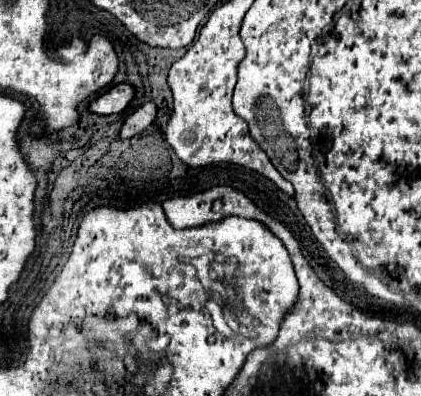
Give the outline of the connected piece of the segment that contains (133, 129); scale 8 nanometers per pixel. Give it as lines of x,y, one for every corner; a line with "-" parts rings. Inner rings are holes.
146,101
144,105
140,105
132,115
126,117
126,121
122,125
122,131
120,131
120,137
122,139
130,139
130,137
142,133
154,121
156,111
158,109
156,109
154,101

